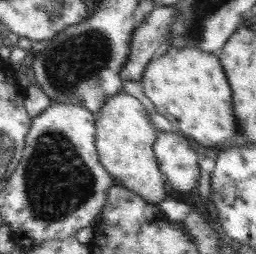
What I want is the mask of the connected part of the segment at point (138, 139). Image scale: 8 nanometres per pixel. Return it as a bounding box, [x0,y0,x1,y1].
[95,91,172,205]

